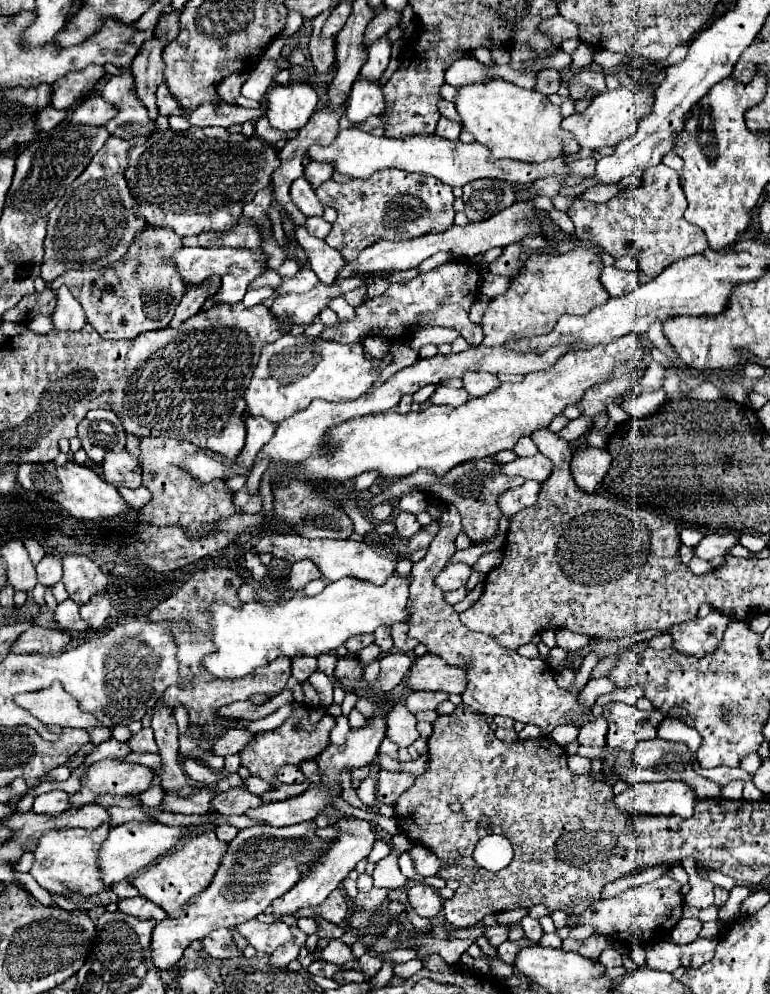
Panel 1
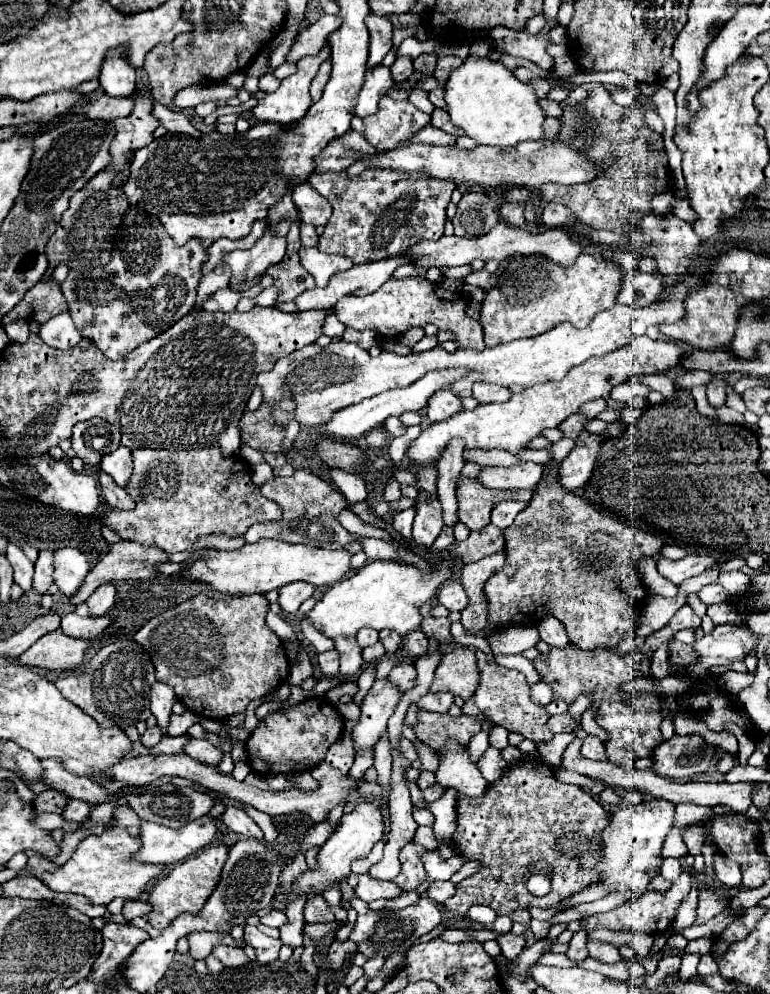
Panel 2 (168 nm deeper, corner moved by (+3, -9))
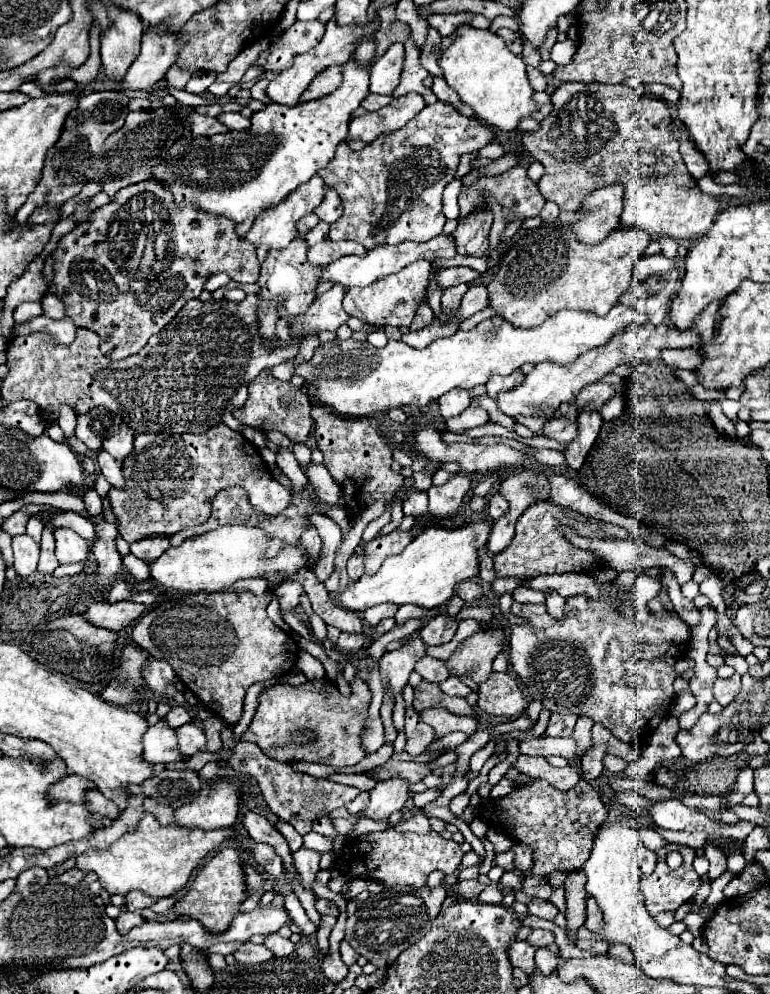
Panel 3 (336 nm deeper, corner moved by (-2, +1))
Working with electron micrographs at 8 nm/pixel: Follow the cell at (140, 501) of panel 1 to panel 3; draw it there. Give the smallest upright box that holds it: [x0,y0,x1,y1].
[98,449,124,489]

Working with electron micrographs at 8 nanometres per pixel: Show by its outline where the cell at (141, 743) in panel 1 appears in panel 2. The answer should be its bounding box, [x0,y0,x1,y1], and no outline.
[141,727,161,747]

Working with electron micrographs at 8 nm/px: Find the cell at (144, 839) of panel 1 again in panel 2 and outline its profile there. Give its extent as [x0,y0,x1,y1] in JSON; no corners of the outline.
[133,817,217,865]

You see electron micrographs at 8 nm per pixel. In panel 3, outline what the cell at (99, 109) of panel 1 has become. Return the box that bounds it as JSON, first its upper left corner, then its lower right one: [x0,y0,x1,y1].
[120,33,178,91]

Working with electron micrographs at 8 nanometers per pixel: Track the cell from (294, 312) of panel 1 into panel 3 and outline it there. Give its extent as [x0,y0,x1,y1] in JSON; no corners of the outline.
[320,233,456,289]

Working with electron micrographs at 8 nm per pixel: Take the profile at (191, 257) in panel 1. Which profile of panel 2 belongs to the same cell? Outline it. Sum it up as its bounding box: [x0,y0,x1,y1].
[225,219,289,289]

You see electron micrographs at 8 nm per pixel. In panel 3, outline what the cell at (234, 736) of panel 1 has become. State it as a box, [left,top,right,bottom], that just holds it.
[176,723,208,757]

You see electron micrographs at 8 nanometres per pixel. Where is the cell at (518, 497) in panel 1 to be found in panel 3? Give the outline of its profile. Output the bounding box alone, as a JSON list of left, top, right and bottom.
[488,493,508,521]

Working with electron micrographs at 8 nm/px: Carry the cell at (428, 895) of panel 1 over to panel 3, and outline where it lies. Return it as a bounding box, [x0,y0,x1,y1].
[346,885,446,969]

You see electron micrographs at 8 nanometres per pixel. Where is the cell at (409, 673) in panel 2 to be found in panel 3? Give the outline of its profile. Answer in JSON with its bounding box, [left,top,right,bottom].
[414,657,450,683]

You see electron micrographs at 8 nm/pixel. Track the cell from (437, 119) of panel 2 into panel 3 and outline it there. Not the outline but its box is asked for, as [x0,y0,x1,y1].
[432,79,456,103]

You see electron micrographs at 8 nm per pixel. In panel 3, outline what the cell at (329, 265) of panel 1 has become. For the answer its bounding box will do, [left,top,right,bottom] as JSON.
[308,239,366,267]

